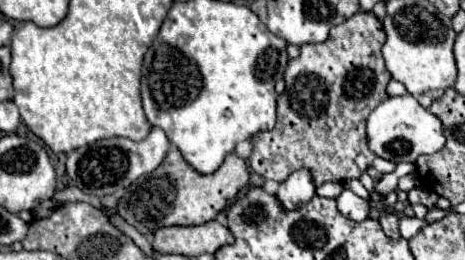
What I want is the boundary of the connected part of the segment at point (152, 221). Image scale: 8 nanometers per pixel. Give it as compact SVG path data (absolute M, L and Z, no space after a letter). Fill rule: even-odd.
M171 148L165 156L165 162L157 170L137 178L127 188L125 196L117 202L117 214L145 236L147 230L149 234L153 234L157 228L165 226L197 226L213 220L247 182L247 162L243 158L237 158L235 154L229 154L215 174L203 176L195 174L195 170L187 166L179 150Z

